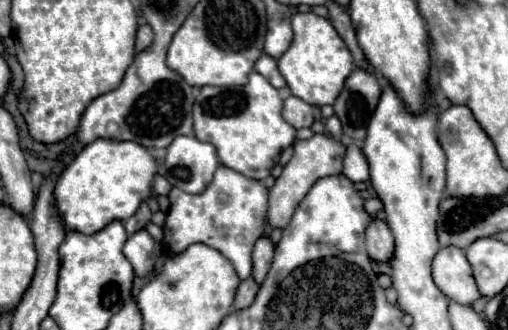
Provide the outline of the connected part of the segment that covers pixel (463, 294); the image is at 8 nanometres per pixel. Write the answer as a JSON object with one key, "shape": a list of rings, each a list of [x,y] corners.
{"shape":[[[440,248],[432,262],[432,274],[436,286],[450,302],[472,306],[480,298],[480,292],[476,290],[476,282],[472,278],[472,268],[468,266],[462,250]]]}

